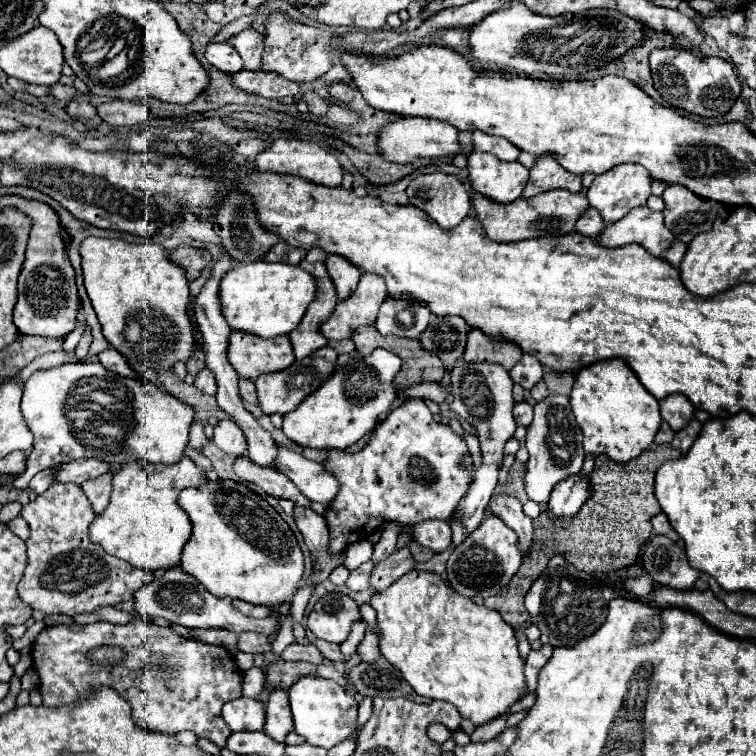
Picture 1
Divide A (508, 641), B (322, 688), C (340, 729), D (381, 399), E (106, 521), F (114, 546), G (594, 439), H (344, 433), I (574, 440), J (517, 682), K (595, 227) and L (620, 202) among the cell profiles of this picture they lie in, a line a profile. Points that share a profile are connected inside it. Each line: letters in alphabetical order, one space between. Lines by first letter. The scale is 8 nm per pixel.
A J
B C
D H
E F
G
I
K
L

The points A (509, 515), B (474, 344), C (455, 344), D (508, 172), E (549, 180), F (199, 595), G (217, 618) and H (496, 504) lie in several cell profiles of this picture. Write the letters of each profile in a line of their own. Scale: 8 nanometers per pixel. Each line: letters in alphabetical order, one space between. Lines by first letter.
A H
B
C
D
E
F G

